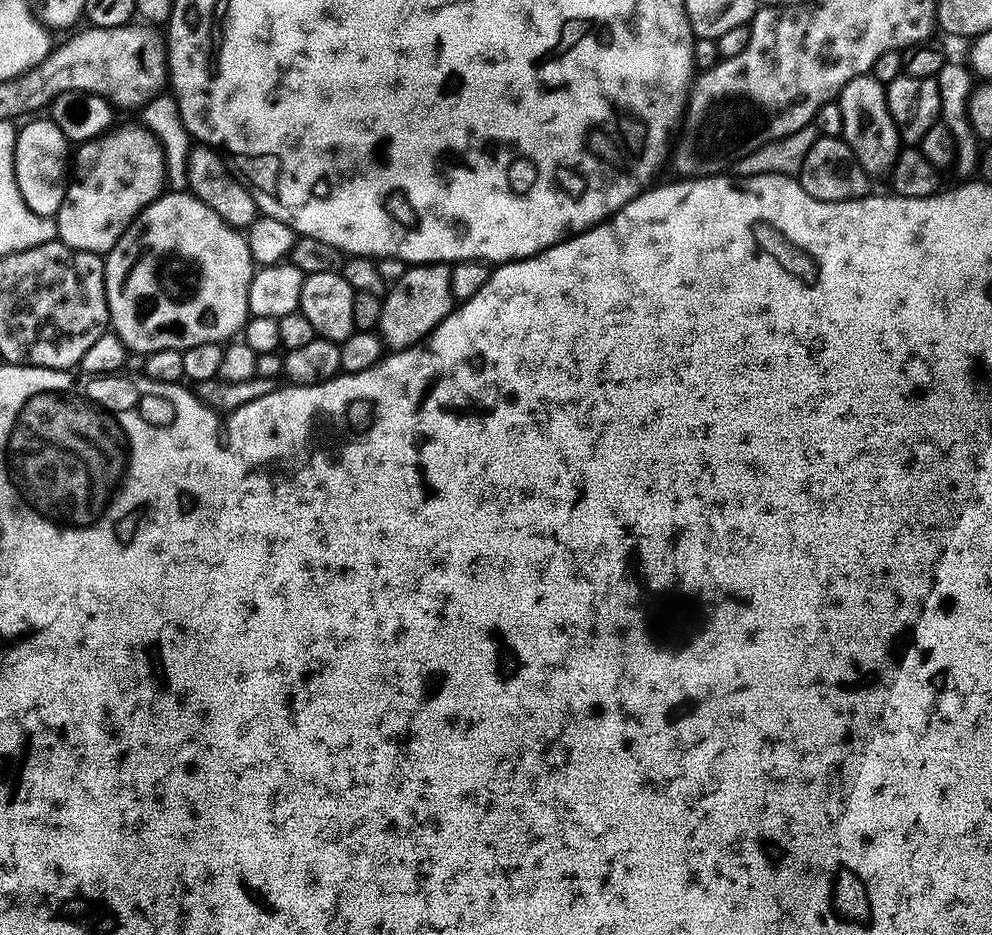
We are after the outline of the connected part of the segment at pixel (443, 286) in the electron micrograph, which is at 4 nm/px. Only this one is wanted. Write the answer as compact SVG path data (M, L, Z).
M417 264L405 267L402 278L391 281L382 297L382 318L376 332L388 350L415 348L451 314L454 301L450 290L451 267L443 264Z

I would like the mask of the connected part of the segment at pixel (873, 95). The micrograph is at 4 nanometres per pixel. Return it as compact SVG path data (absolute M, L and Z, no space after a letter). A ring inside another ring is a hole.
M871 74L859 76L851 80L842 89L838 97L838 103L842 110L842 126L844 127L842 138L850 146L850 150L854 150L854 154L858 158L862 170L866 170L869 177L872 178L876 178L876 176L887 177L895 166L896 159L902 147L902 141L900 139L900 131L896 128L894 118L888 109L888 93L885 85L877 82Z

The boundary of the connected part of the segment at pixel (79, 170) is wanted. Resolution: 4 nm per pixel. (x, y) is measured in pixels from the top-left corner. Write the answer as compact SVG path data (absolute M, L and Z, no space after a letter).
M137 123L129 128L113 127L77 148L76 169L71 169L72 181L67 181L64 200L54 217L56 234L71 248L106 254L132 225L140 209L165 191L164 147L155 133Z

